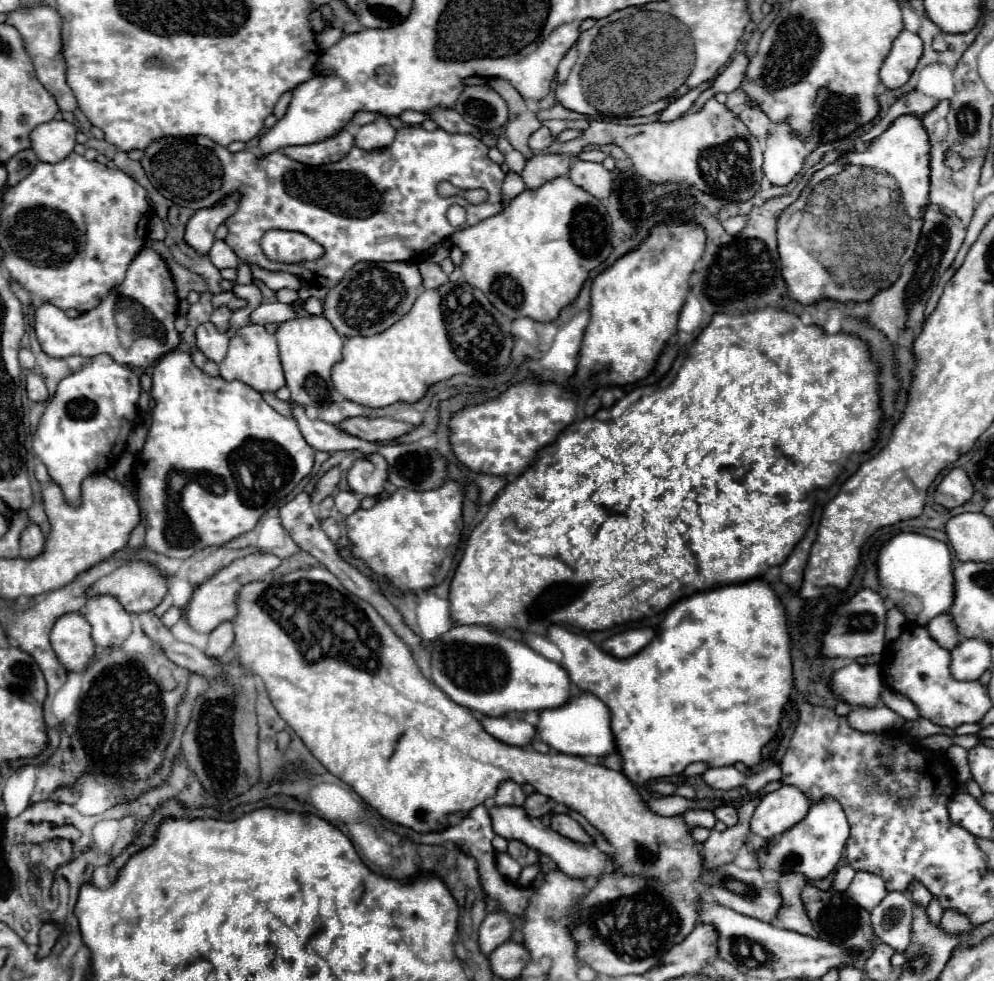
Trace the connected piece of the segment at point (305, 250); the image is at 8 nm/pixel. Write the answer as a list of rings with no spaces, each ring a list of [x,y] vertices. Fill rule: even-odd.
[[[267,231],[261,239],[261,249],[271,259],[317,259],[323,247],[311,237],[297,231]]]

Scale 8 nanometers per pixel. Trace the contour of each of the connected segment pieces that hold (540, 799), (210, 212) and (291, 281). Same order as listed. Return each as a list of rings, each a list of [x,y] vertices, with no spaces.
[[[533,793],[533,795],[527,797],[523,809],[527,811],[529,817],[541,819],[543,815],[547,815],[547,813],[551,813],[551,811],[555,809],[555,801],[551,801],[549,797],[545,797],[545,795],[541,795],[541,793]]]
[[[231,197],[231,201],[223,201],[223,205],[215,205],[215,209],[199,209],[185,227],[185,243],[199,255],[207,253],[215,241],[215,229],[235,211],[235,207],[237,197]]]
[[[249,263],[249,269],[251,269],[253,279],[265,283],[265,285],[267,285],[269,289],[273,289],[273,291],[279,291],[279,289],[283,289],[283,287],[289,287],[289,289],[299,291],[299,289],[306,286],[304,281],[301,281],[299,277],[295,277],[295,275],[291,275],[291,273],[269,271],[269,269],[263,269],[263,267],[255,265],[255,263]]]

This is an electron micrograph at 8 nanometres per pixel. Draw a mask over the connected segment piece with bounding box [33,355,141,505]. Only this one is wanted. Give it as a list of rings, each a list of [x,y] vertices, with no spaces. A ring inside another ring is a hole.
[[[109,355],[89,359],[81,371],[59,383],[33,435],[33,451],[47,465],[51,481],[63,489],[71,505],[79,505],[81,481],[107,469],[109,461],[125,451],[127,437],[135,427],[139,395],[139,377],[131,367],[115,363]]]

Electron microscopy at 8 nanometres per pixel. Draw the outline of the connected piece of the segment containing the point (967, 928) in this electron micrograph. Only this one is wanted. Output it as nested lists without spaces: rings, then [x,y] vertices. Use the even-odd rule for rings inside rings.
[[[945,911],[943,919],[941,919],[941,929],[947,935],[963,935],[963,933],[971,933],[973,925],[967,921],[967,917],[963,917],[955,911]]]

